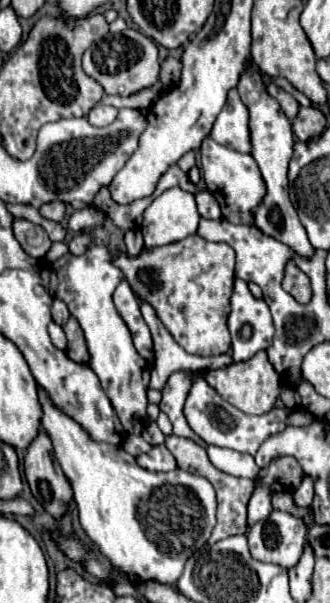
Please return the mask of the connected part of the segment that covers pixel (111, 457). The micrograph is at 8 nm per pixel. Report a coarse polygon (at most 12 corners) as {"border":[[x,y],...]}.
{"border":[[43,388],[41,426],[113,568],[175,584],[215,526],[207,478],[143,470]]}

